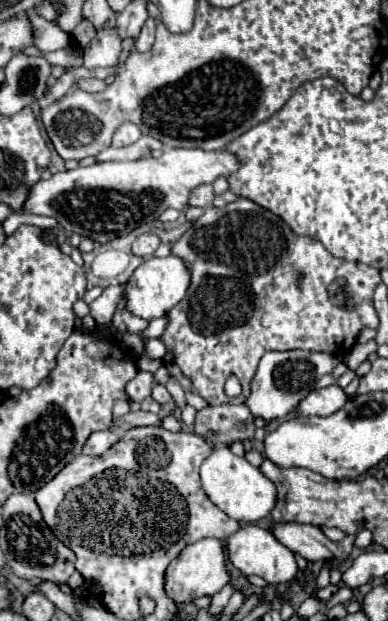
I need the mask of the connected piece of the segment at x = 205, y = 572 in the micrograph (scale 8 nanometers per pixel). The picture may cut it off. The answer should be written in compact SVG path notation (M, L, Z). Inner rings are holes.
M203 538L195 544L185 546L181 550L181 554L167 568L167 594L171 594L171 598L175 598L175 602L179 602L179 604L187 604L199 596L213 596L229 580L231 580L231 574L227 570L223 540Z

